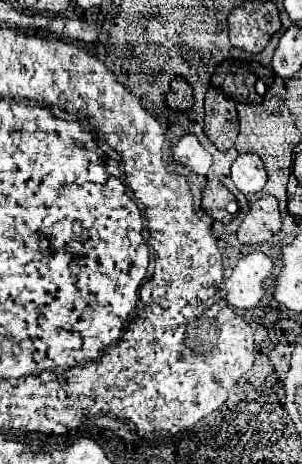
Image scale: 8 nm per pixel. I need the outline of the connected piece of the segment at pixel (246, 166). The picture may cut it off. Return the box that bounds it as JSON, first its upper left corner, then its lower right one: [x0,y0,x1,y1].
[231,153,267,195]

